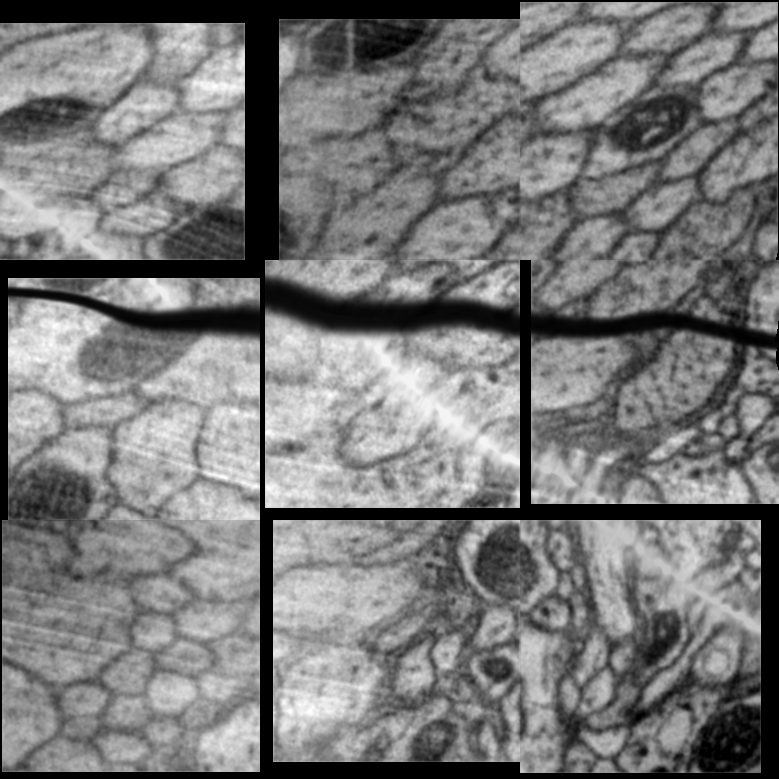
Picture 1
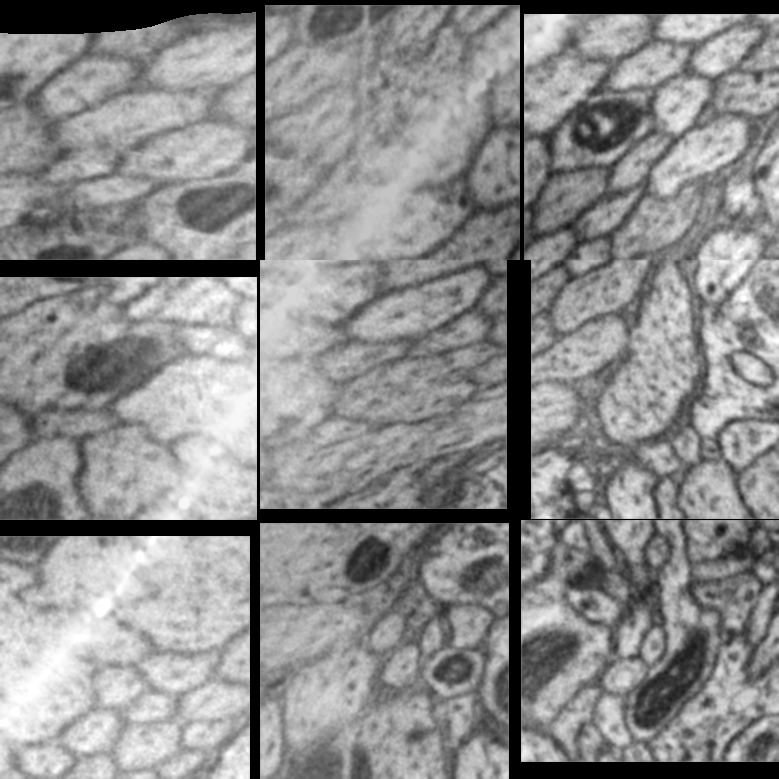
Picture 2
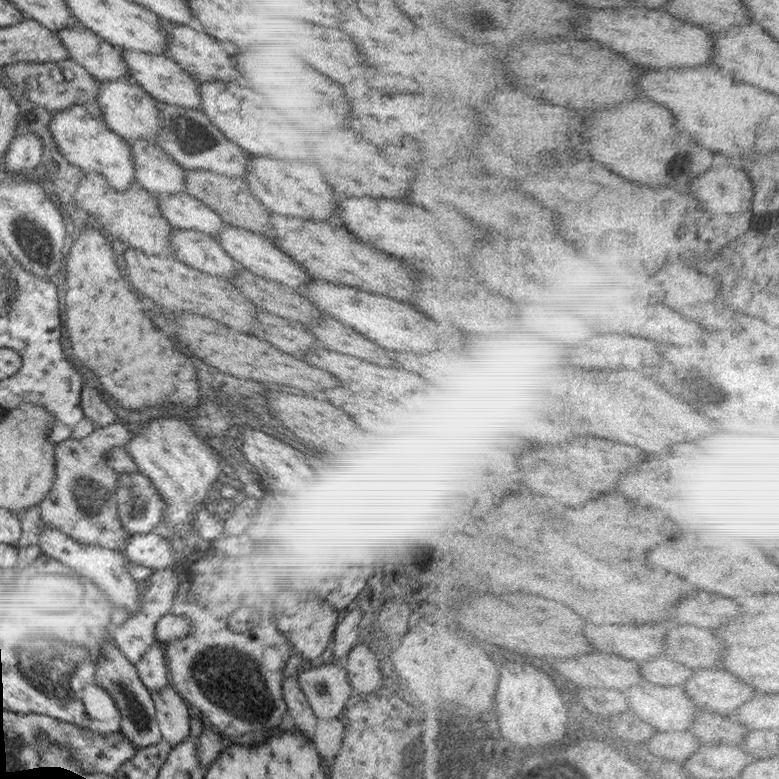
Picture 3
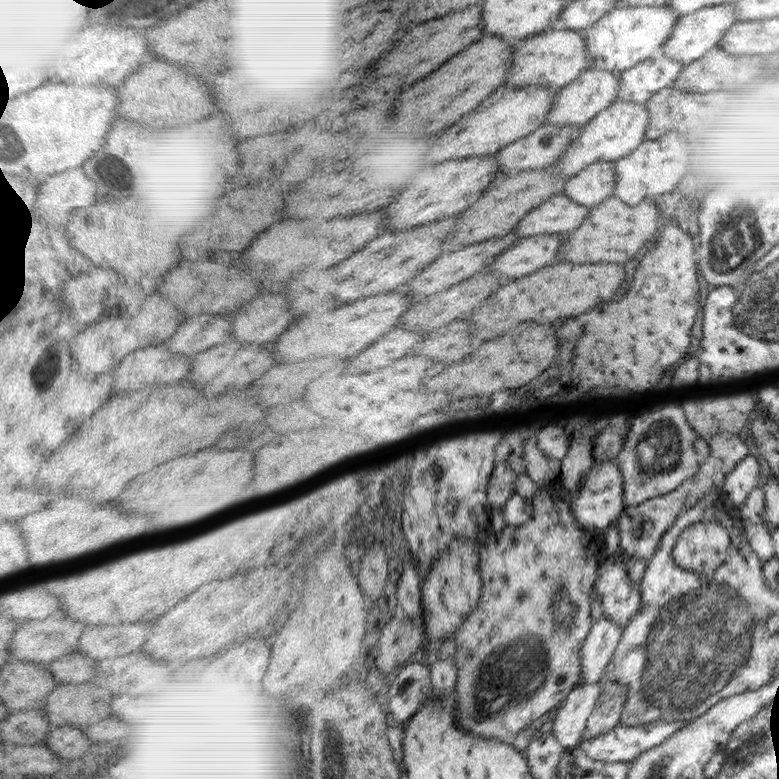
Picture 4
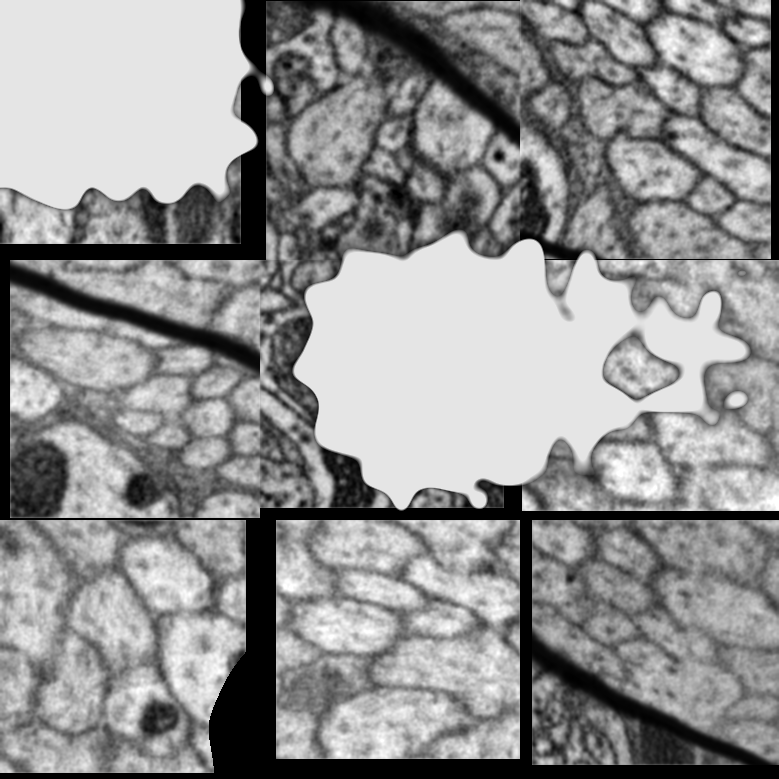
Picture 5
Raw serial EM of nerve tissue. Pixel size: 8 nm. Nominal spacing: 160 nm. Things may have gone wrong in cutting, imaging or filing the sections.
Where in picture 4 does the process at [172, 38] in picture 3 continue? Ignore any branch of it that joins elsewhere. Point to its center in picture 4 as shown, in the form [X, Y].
[553, 59]

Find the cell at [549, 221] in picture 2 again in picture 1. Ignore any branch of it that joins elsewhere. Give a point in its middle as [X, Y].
[590, 198]

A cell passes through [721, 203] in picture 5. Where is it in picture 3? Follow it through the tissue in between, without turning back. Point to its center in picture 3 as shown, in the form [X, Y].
[155, 170]

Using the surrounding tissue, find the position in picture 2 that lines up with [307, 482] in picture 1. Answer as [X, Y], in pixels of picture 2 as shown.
[288, 529]

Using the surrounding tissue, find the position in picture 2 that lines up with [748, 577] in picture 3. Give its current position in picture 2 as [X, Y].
[31, 586]

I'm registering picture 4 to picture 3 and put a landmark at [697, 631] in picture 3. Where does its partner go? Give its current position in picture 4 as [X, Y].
[73, 624]

